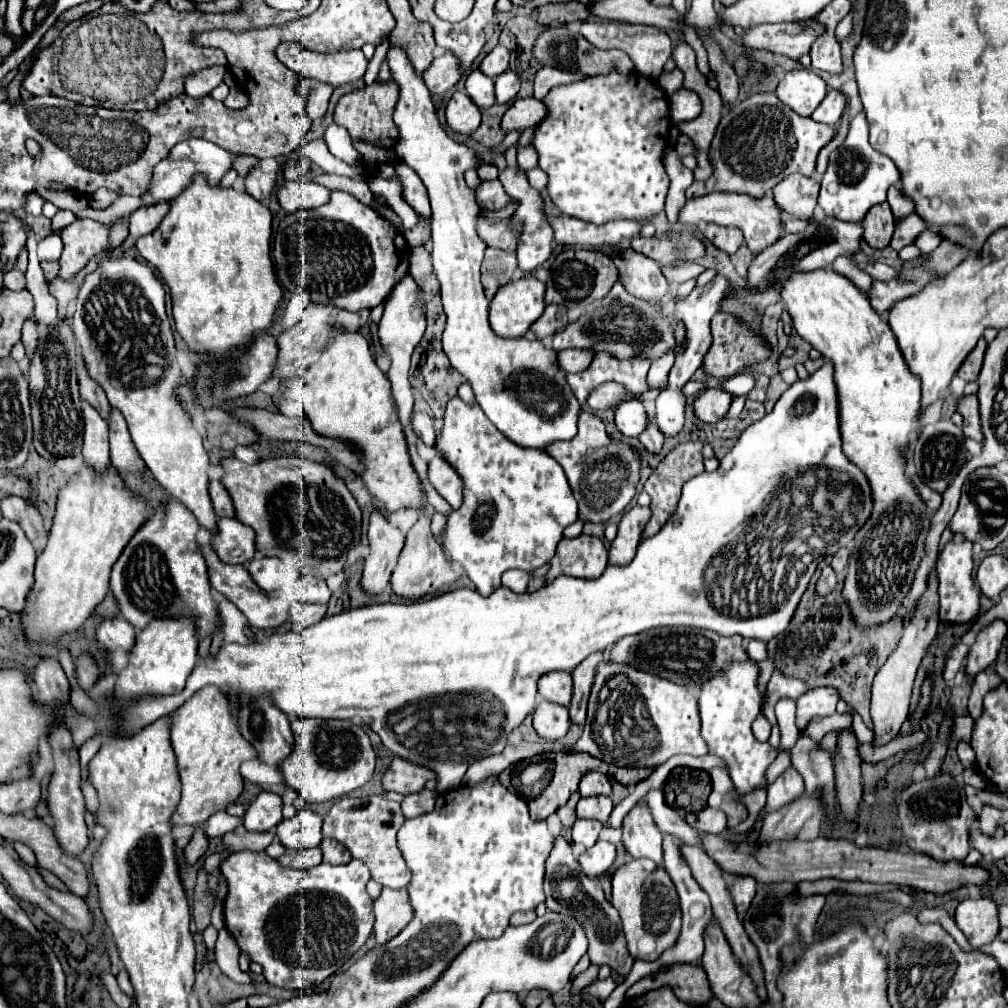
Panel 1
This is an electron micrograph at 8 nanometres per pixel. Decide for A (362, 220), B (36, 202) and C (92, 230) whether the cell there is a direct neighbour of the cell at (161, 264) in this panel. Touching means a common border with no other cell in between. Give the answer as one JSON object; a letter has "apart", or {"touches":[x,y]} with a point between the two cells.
{"A":{"touches":[273,265]},"B":"apart","C":"apart"}

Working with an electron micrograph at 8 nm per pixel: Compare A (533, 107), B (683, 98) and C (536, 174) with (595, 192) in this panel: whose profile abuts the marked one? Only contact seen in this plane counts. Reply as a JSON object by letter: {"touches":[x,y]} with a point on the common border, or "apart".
{"A":{"touches":[546,112]},"B":{"touches":[669,110]},"C":{"touches":[546,173]}}

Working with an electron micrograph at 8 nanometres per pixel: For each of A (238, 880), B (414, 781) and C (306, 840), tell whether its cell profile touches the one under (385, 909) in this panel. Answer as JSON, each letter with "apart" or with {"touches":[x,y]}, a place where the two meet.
{"A":{"touches":[374,916]},"B":"apart","C":"apart"}

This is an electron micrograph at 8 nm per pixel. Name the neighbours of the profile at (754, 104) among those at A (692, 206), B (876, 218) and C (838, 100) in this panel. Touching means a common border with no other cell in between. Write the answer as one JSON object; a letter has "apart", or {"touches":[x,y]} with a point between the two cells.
{"A":{"touches":[729,192]},"B":"apart","C":{"touches":[822,122]}}

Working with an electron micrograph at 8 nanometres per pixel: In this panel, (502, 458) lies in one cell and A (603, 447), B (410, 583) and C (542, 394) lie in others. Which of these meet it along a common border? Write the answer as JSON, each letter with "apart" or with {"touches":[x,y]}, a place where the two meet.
{"A":{"touches":[567,480]},"B":{"touches":[445,555]},"C":{"touches":[504,434]}}

